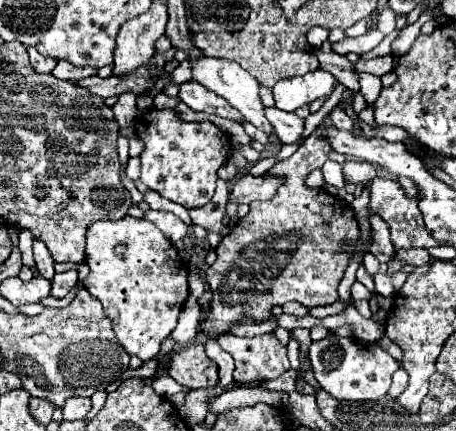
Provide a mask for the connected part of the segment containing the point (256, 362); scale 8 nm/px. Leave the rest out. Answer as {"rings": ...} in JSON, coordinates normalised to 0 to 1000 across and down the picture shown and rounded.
{"rings":[[[507,775],[480,780],[480,803],[515,831],[520,882],[607,877],[634,858],[629,812],[603,789],[599,775],[559,784],[520,784]]]}

